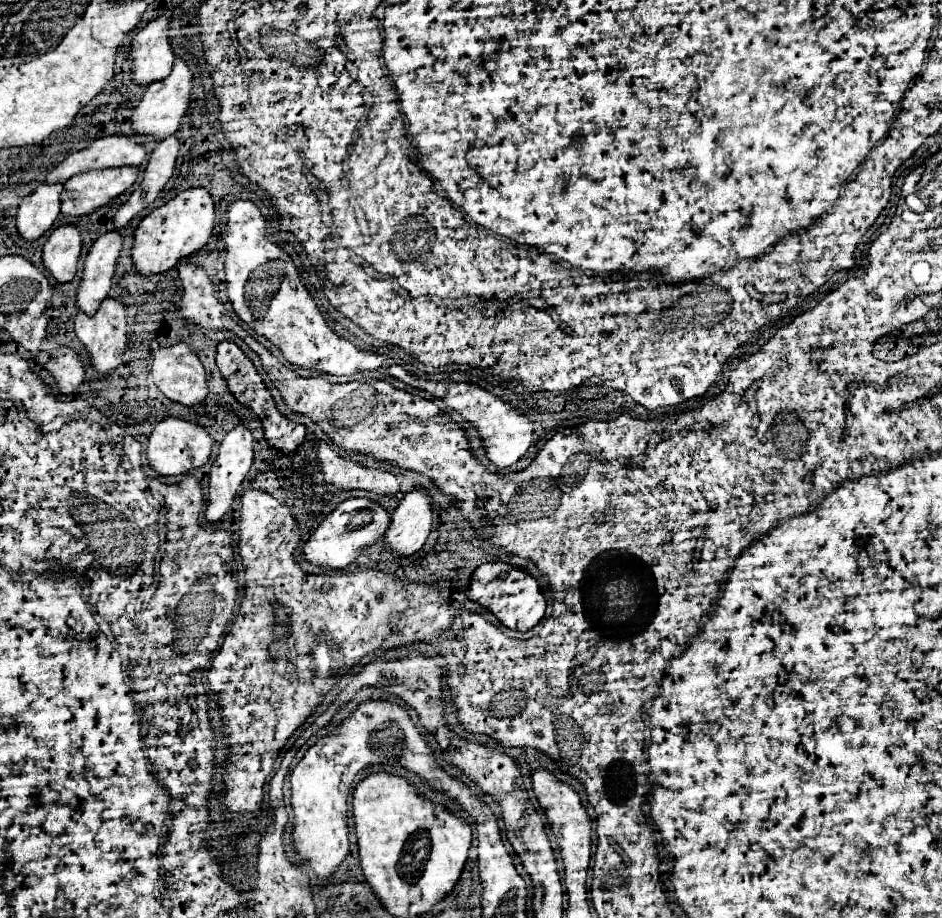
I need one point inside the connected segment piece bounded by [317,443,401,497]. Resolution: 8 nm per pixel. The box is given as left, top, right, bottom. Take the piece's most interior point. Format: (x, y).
(344, 474)

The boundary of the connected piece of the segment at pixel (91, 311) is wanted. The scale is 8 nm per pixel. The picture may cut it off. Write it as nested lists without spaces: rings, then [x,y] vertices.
[[[111,231],[101,235],[89,249],[75,301],[77,309],[85,315],[95,315],[101,301],[107,297],[115,273],[115,261],[121,253],[121,245],[121,237]]]

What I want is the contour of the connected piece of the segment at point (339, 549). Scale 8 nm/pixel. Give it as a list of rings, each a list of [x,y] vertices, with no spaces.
[[[361,497],[347,499],[347,501],[339,503],[337,509],[333,513],[329,513],[319,523],[319,527],[309,535],[307,543],[303,545],[303,557],[305,557],[305,561],[309,561],[313,565],[319,565],[319,567],[325,567],[331,571],[343,569],[349,563],[353,563],[365,547],[369,547],[377,539],[381,539],[383,531],[387,531],[387,527],[389,527],[389,513],[381,505],[373,503],[371,499],[361,499]]]

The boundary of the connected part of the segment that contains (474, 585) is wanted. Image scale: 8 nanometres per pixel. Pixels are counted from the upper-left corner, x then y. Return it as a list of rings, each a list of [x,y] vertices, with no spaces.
[[[485,563],[477,567],[467,587],[467,599],[491,611],[505,627],[517,631],[533,629],[545,615],[545,599],[537,581],[525,571],[515,569],[507,563]]]

